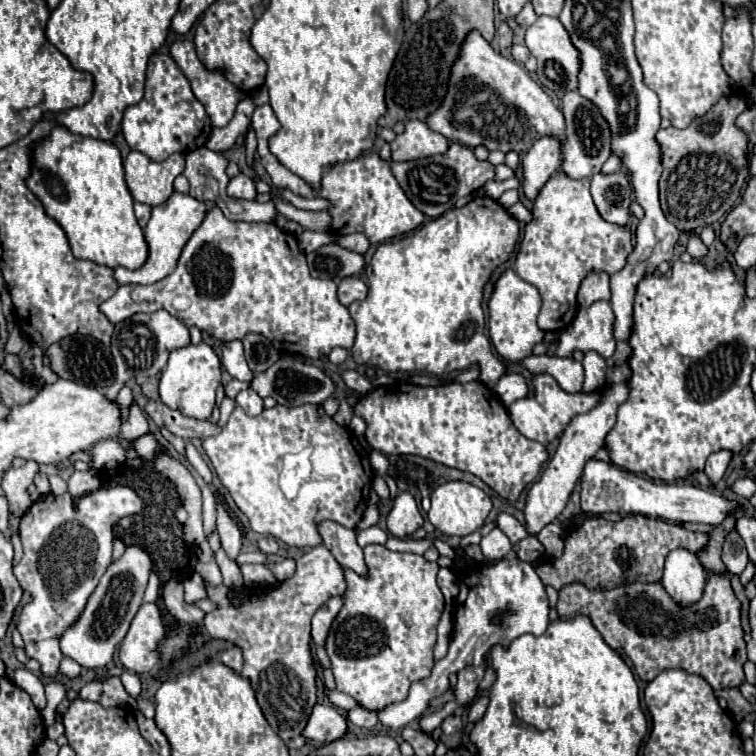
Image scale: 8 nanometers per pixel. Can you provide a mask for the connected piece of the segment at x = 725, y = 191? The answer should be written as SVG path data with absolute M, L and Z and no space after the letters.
M736 88L732 94L722 96L704 116L694 118L690 126L658 132L664 164L660 178L662 210L680 232L710 226L738 204L742 186L750 176L748 136L734 124L744 110L748 110L748 98Z

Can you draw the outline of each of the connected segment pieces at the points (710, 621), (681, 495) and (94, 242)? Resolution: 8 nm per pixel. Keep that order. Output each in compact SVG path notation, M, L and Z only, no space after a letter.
M724 570L720 574L708 574L704 594L696 604L680 606L676 604L670 594L664 590L662 582L630 582L612 590L602 588L586 588L582 582L566 584L558 590L558 614L562 618L572 618L576 614L584 614L592 620L592 624L598 628L598 632L604 636L604 640L614 650L624 650L626 656L632 660L636 674L650 682L654 676L658 676L662 670L668 668L684 668L692 674L700 674L714 690L724 688L738 688L746 678L742 666L746 664L746 642L744 642L744 630L740 624L740 600L734 596L730 586L730 572Z
M590 458L584 466L580 480L580 498L582 498L582 510L588 514L604 514L604 512L642 514L648 518L662 518L666 522L692 522L706 526L718 526L730 512L738 510L736 502L726 500L714 490L704 490L686 481L654 483L628 470L622 470L620 466L596 458Z
M54 126L50 134L32 144L26 186L42 202L46 214L62 226L76 258L130 270L146 262L148 244L134 216L120 150L112 142L84 138L64 126Z

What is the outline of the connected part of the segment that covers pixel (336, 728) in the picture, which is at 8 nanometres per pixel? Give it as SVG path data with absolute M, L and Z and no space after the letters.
M316 704L302 734L308 740L334 742L346 734L346 718L330 704Z

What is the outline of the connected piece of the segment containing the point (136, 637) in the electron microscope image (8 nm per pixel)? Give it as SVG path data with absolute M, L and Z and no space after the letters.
M142 604L130 624L128 634L120 642L120 664L124 670L144 674L160 664L160 642L164 624L156 604Z

